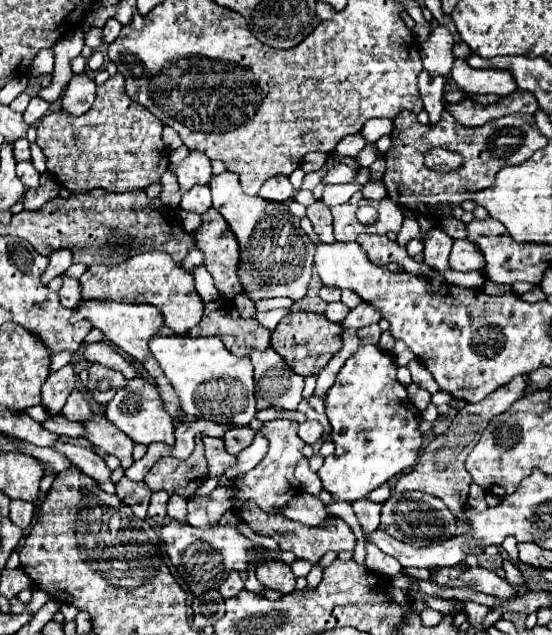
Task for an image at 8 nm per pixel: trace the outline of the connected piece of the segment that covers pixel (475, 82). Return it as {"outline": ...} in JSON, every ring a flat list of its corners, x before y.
{"outline":[[455,60,451,68,451,80,459,84,465,94,497,94,507,96,517,90,513,76,507,70,475,70,465,60]]}

